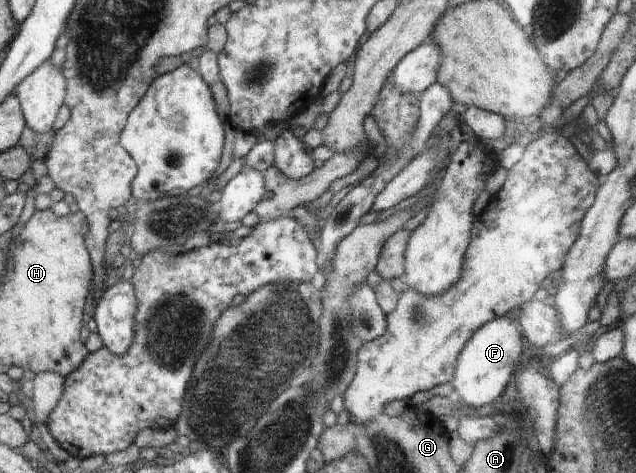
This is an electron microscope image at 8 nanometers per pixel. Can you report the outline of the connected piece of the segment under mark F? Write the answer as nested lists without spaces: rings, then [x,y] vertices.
[[[513,314],[488,321],[471,336],[459,352],[454,379],[451,381],[454,385],[453,391],[464,401],[465,406],[473,409],[490,407],[493,401],[505,391],[511,375],[519,368],[523,337],[520,325]]]

